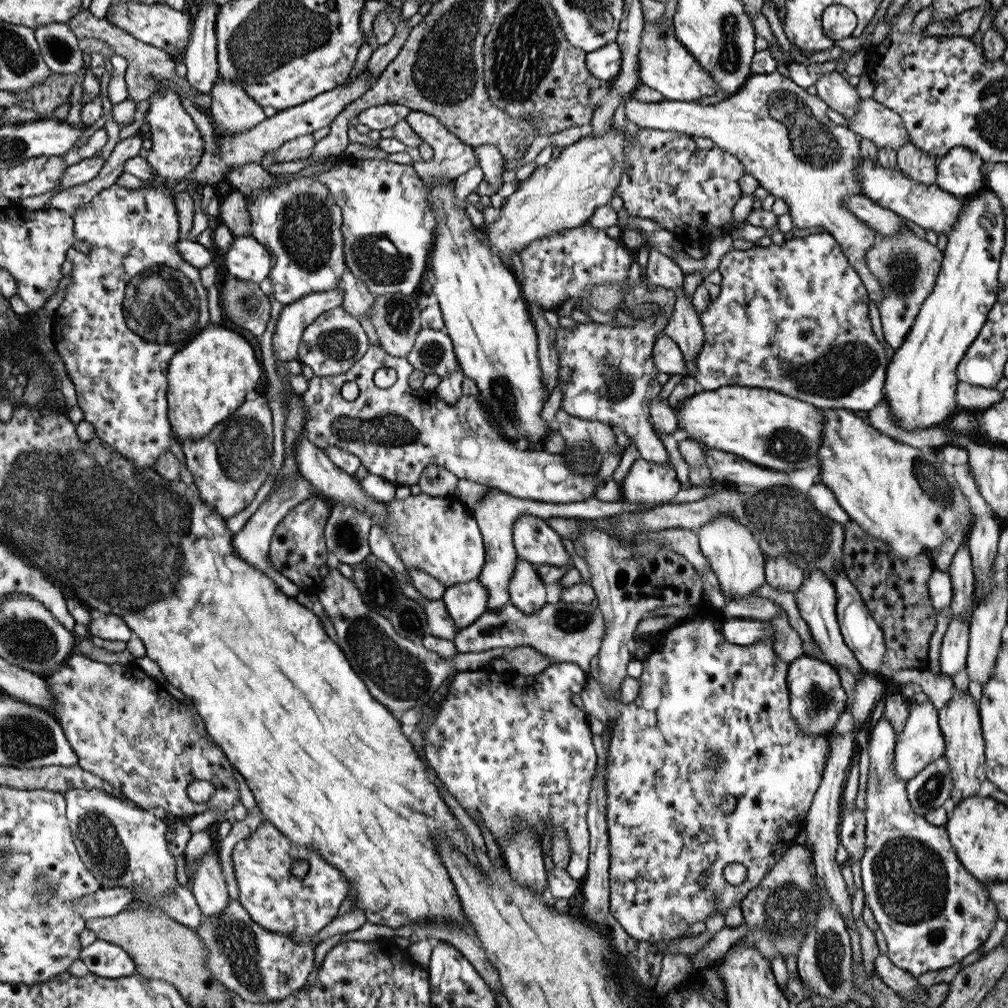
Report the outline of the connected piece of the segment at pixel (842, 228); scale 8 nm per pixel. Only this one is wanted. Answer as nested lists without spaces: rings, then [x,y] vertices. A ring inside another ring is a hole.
[[[776,70],[772,74],[752,74],[736,95],[712,105],[666,99],[658,103],[644,103],[630,98],[625,104],[625,117],[627,121],[632,121],[642,129],[674,130],[692,137],[711,138],[716,147],[736,155],[744,163],[746,172],[758,179],[761,186],[768,190],[768,194],[782,198],[788,203],[788,214],[794,227],[824,227],[826,231],[830,231],[830,235],[838,241],[842,252],[848,257],[848,262],[862,279],[868,291],[868,298],[880,308],[884,290],[880,286],[880,280],[870,272],[866,260],[866,251],[870,251],[879,236],[848,208],[844,208],[844,199],[862,193],[862,184],[856,180],[856,167],[860,165],[861,160],[860,136],[848,127],[834,124],[826,115],[828,109],[826,102],[817,95],[808,94],[790,77],[787,78]]]

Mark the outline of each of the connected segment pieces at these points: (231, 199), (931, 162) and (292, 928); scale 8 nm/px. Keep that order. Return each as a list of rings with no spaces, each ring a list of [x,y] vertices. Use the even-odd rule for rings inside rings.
[[[232,190],[220,198],[217,218],[237,238],[250,236],[252,220],[247,210],[247,199],[240,191]]]
[[[910,141],[897,150],[897,168],[904,175],[927,185],[937,179],[937,158],[916,147]]]
[[[266,820],[234,845],[232,863],[239,888],[238,901],[252,920],[271,932],[291,936],[297,944],[308,942],[338,917],[340,906],[351,891],[347,877],[328,863],[319,849],[294,844],[275,824]],[[294,860],[308,862],[309,871],[303,878],[290,871]]]

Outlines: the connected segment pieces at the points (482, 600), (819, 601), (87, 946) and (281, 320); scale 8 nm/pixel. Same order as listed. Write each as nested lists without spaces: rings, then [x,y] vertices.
[[[478,579],[447,587],[442,600],[458,630],[471,626],[488,611],[488,589]]]
[[[813,570],[805,576],[802,586],[794,593],[795,601],[802,618],[806,621],[812,640],[816,641],[818,648],[822,650],[822,660],[824,662],[836,667],[836,671],[840,667],[846,667],[854,677],[858,677],[858,660],[856,660],[854,653],[846,646],[844,637],[840,632],[839,620],[836,617],[836,589],[833,582],[827,579],[822,570]]]
[[[87,926],[82,933],[82,946],[84,948],[81,952],[80,960],[86,964],[92,974],[110,979],[131,976],[137,973],[136,961],[128,955],[128,952],[125,952],[123,948],[116,944],[98,940],[96,934],[89,930]]]
[[[344,290],[316,292],[295,303],[283,305],[272,337],[273,352],[277,360],[294,360],[298,356],[300,338],[316,318],[344,300]]]

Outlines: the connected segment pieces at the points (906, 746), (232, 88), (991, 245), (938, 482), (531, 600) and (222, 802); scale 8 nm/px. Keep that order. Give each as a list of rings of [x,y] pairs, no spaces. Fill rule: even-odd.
[[[930,698],[923,704],[915,704],[911,707],[911,713],[904,724],[903,730],[896,734],[896,750],[894,750],[894,773],[896,777],[908,782],[922,769],[926,768],[940,758],[944,753],[945,740],[938,725],[939,710],[937,710]]]
[[[219,75],[212,91],[208,94],[211,97],[210,105],[208,106],[209,114],[215,132],[224,131],[224,128],[232,131],[232,133],[246,132],[246,130],[267,119],[262,107],[251,98],[242,85],[231,81],[222,82],[222,80],[223,76]]]
[[[984,188],[965,198],[943,251],[942,268],[930,296],[924,300],[900,348],[886,368],[884,394],[892,419],[906,429],[944,424],[960,407],[956,402],[957,368],[970,344],[980,334],[998,296],[998,270],[1006,244],[1006,214],[1000,197]]]
[[[844,407],[839,409],[820,409],[820,412],[822,412],[824,418],[826,418],[823,425],[821,446],[817,453],[821,471],[821,474],[819,474],[821,483],[825,484],[834,494],[836,501],[844,508],[844,511],[848,513],[850,519],[860,525],[865,534],[870,538],[876,537],[876,539],[886,541],[886,543],[892,547],[892,551],[894,551],[896,555],[900,555],[902,560],[912,560],[915,559],[916,555],[920,555],[921,552],[926,553],[926,555],[930,557],[936,555],[938,549],[940,549],[940,545],[944,543],[944,539],[952,537],[960,527],[966,526],[966,529],[970,530],[972,521],[974,521],[974,514],[972,514],[969,503],[959,490],[956,480],[952,476],[946,476],[946,472],[944,472],[944,462],[938,458],[938,454],[935,454],[932,450],[926,450],[916,446],[912,447],[895,441],[890,436],[883,434],[880,429],[873,428],[870,424],[867,424],[864,416],[856,415],[854,411],[845,409]]]
[[[517,560],[508,588],[509,602],[524,613],[536,612],[546,604],[544,581],[540,579],[536,566],[526,560]]]
[[[70,654],[69,657],[58,665],[48,677],[46,677],[46,688],[50,692],[53,701],[53,712],[59,723],[66,731],[67,739],[71,741],[72,748],[79,755],[79,765],[84,770],[91,772],[102,778],[104,782],[111,784],[116,790],[122,792],[128,799],[133,800],[135,803],[140,805],[143,809],[157,810],[162,813],[171,812],[173,815],[178,817],[188,816],[188,814],[202,814],[207,810],[220,810],[220,812],[226,812],[233,808],[238,800],[238,782],[230,770],[230,762],[226,760],[224,752],[220,750],[218,744],[212,744],[208,742],[198,730],[196,730],[196,724],[194,724],[194,718],[192,714],[188,712],[188,708],[180,702],[180,700],[174,698],[172,694],[168,694],[162,686],[162,682],[154,682],[154,679],[147,672],[144,672],[143,668],[135,660],[126,663],[126,666],[122,666],[120,663],[106,664],[104,661],[98,661],[95,658],[87,657],[84,655]],[[196,780],[208,780],[212,786],[214,786],[214,794],[205,803],[196,803],[190,799],[188,795],[188,784]]]

